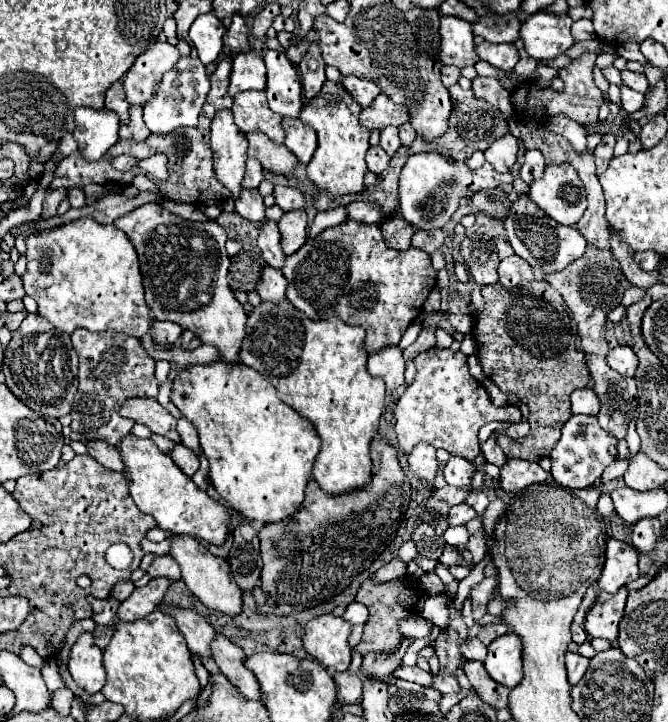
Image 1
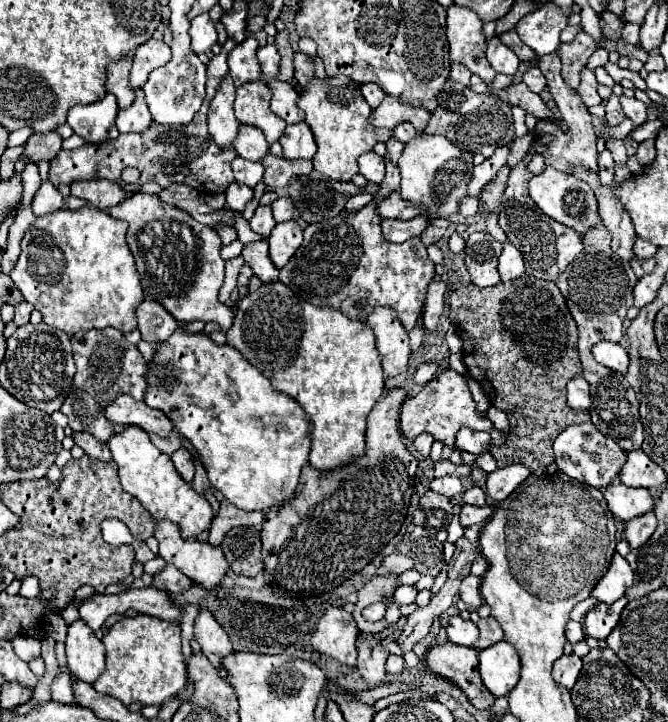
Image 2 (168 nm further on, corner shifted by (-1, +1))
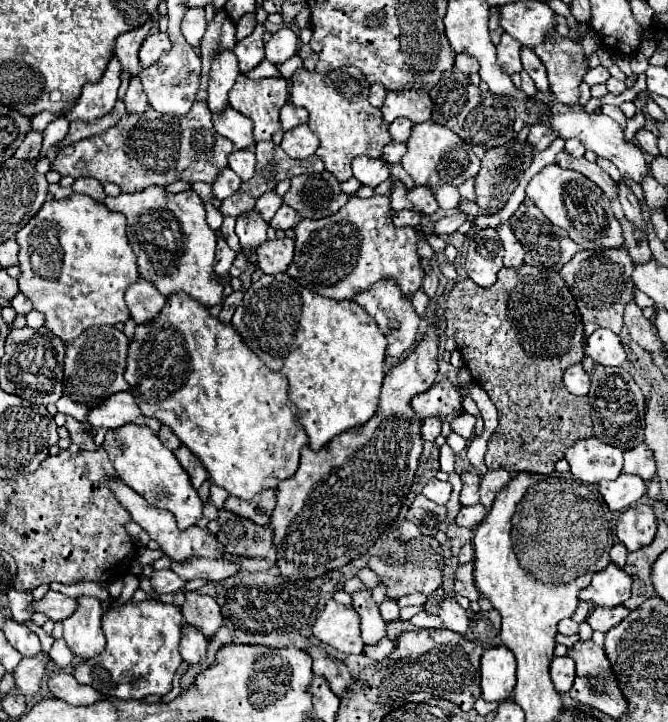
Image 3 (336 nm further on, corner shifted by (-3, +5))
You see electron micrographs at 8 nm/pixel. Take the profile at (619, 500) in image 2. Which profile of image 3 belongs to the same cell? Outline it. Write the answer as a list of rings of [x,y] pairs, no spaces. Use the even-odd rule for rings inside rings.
[[[619,475],[613,481],[601,481],[599,493],[603,495],[607,507],[611,511],[625,511],[629,505],[635,505],[643,495],[647,487],[645,481],[641,481],[637,475]]]

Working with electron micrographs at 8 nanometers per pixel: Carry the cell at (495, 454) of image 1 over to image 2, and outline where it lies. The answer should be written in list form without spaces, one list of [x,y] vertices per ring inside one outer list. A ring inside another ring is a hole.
[[[469,427],[459,429],[457,439],[455,439],[459,451],[469,451],[469,453],[475,453],[475,455],[487,453],[489,441],[491,441],[491,435],[487,431],[475,431],[475,429],[469,429]]]

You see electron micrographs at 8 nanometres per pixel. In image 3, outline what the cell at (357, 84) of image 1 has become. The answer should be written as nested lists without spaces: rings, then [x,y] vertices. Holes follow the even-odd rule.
[[[371,85],[371,89],[369,89],[369,103],[371,103],[373,107],[381,107],[385,95],[387,95],[387,89],[385,89],[385,87],[381,87],[381,85]]]

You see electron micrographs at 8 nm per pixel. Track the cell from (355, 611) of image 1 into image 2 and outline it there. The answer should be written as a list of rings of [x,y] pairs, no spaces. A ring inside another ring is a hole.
[[[375,603],[363,611],[363,617],[367,621],[381,621],[385,617],[385,611],[387,611],[387,603]]]

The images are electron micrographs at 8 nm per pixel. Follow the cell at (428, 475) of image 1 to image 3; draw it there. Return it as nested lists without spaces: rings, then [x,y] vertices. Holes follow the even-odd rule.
[[[425,419],[421,425],[421,437],[425,441],[435,441],[441,435],[441,421],[439,419]]]

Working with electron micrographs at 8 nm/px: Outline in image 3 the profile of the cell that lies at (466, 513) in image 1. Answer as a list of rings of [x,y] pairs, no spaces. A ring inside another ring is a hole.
[[[473,505],[473,507],[461,507],[459,515],[457,515],[457,523],[463,525],[463,527],[477,527],[487,515],[487,509],[481,507],[481,505]]]

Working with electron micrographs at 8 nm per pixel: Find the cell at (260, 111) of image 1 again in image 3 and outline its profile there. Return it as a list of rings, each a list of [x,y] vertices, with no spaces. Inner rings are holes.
[[[239,75],[233,89],[229,91],[229,105],[253,121],[253,125],[255,125],[253,127],[255,141],[269,141],[273,133],[281,131],[279,109],[285,103],[287,103],[287,81],[283,77],[253,81],[253,79],[245,77],[245,75]]]

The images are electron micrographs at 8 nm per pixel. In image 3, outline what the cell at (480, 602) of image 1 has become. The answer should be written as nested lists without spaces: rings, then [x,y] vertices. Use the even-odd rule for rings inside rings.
[[[465,563],[457,567],[455,573],[455,593],[467,597],[469,601],[479,601],[479,591],[473,579],[473,563]]]

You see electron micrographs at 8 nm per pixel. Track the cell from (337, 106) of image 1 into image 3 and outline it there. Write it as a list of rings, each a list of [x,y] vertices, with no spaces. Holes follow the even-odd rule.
[[[339,67],[327,75],[299,69],[291,81],[289,101],[309,111],[309,127],[321,141],[315,155],[321,157],[327,171],[331,171],[339,181],[347,181],[353,177],[351,161],[357,155],[381,157],[381,149],[391,141],[387,131],[389,125],[383,121],[381,109],[371,107],[367,99],[369,83],[359,69]]]

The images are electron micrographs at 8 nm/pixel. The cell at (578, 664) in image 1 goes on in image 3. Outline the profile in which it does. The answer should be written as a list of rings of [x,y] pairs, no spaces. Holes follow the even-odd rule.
[[[555,657],[551,661],[551,679],[555,683],[555,689],[559,693],[567,693],[573,687],[575,671],[573,671],[573,659],[565,657]]]

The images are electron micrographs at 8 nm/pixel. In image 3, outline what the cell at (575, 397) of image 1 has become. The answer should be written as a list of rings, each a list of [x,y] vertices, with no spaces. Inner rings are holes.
[[[573,365],[565,371],[563,383],[571,395],[587,395],[589,393],[589,375],[583,371],[581,365]]]

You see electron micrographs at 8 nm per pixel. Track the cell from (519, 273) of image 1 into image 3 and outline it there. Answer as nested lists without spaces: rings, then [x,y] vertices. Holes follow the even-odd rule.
[[[501,223],[501,225],[497,227],[497,233],[499,233],[499,237],[501,237],[501,241],[503,241],[503,247],[505,247],[505,257],[503,257],[505,267],[509,267],[509,269],[521,267],[525,253],[523,253],[521,243],[515,239],[509,223]]]

